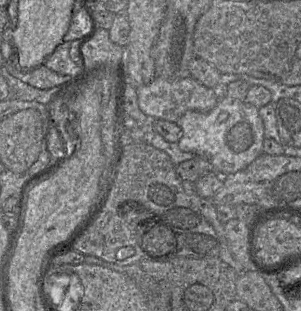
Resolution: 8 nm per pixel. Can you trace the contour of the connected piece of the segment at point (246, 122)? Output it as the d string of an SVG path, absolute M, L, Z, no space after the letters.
M223 96L209 112L187 111L176 122L181 129L178 147L211 163L221 176L234 174L263 153L264 126L258 109Z

